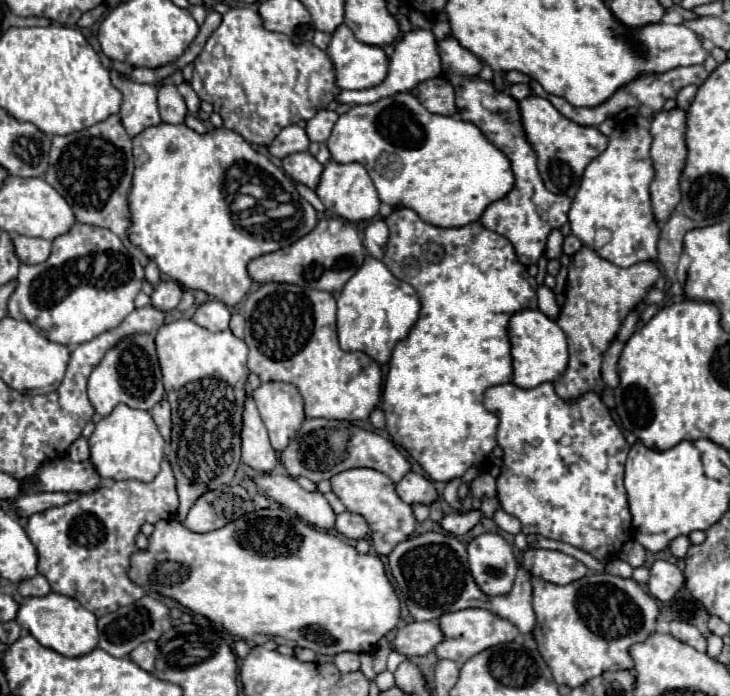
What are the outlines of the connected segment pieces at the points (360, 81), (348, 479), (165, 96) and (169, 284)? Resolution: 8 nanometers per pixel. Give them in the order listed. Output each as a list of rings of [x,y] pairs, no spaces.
[[[346,24],[338,26],[338,30],[332,34],[332,42],[330,42],[326,54],[330,56],[330,60],[334,64],[334,70],[336,70],[336,86],[342,88],[342,90],[370,88],[374,84],[380,84],[386,78],[388,58],[384,54],[384,48],[368,46],[368,44],[358,42]]]
[[[352,468],[332,476],[330,482],[332,482],[332,492],[342,500],[346,510],[362,514],[368,520],[370,528],[374,530],[372,546],[376,554],[388,556],[398,542],[406,540],[414,532],[416,518],[412,514],[412,506],[400,500],[394,482],[386,474],[372,468]]]
[[[162,84],[158,88],[158,110],[166,124],[184,124],[188,110],[174,84]]]
[[[164,280],[160,282],[152,296],[150,296],[150,304],[156,308],[156,310],[162,310],[162,312],[168,312],[168,310],[174,310],[178,306],[182,298],[182,290],[178,286],[178,282],[174,280]]]

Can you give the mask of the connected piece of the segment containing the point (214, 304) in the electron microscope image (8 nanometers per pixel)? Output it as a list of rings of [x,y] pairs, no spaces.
[[[208,300],[208,302],[198,306],[192,320],[198,326],[202,326],[206,330],[212,330],[212,332],[226,330],[228,322],[230,322],[230,308],[222,302],[218,302],[218,300]]]

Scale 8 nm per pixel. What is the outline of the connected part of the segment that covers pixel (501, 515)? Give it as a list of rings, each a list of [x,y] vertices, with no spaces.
[[[498,510],[498,512],[494,514],[494,520],[496,520],[496,524],[498,524],[502,530],[506,530],[506,532],[510,532],[510,534],[520,534],[520,530],[522,530],[520,520],[514,520],[514,516],[510,516],[510,514],[502,512],[502,510]]]

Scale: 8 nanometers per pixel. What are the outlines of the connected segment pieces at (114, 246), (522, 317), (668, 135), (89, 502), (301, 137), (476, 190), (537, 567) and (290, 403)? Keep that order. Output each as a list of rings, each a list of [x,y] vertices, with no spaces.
[[[78,224],[78,228],[72,228],[66,236],[58,236],[58,240],[52,242],[52,254],[46,262],[20,266],[18,288],[14,290],[14,296],[10,296],[8,312],[14,320],[26,320],[38,326],[40,332],[52,342],[78,346],[116,328],[128,314],[134,312],[134,298],[142,288],[142,280],[142,264],[130,256],[114,232],[100,226]]]
[[[522,310],[510,318],[510,342],[512,342],[512,366],[514,384],[518,388],[536,388],[544,382],[554,382],[568,368],[568,344],[566,334],[540,310]]]
[[[672,108],[672,110],[660,110],[654,118],[652,118],[652,148],[650,148],[650,156],[654,162],[654,182],[650,184],[650,194],[652,194],[652,208],[654,208],[654,216],[658,222],[666,220],[676,204],[680,202],[680,176],[686,164],[686,142],[684,142],[684,134],[686,134],[686,112],[682,108]]]
[[[164,460],[160,474],[152,482],[108,482],[98,492],[78,496],[64,506],[30,516],[26,534],[38,550],[38,572],[48,578],[52,592],[78,600],[100,618],[144,596],[146,590],[128,576],[130,556],[138,550],[136,534],[146,522],[156,524],[164,518],[174,518],[176,508],[174,474]]]
[[[294,124],[294,126],[282,128],[282,132],[276,136],[276,140],[272,142],[272,146],[268,150],[272,156],[284,158],[294,152],[304,152],[304,150],[308,150],[308,146],[310,146],[310,138],[308,138],[306,130]]]
[[[410,92],[394,94],[374,104],[352,106],[338,118],[326,144],[334,162],[360,162],[368,170],[382,202],[394,208],[414,208],[422,220],[440,228],[462,228],[478,222],[492,202],[500,200],[514,188],[510,160],[500,148],[486,140],[478,126],[456,116],[432,114]]]
[[[530,548],[524,552],[522,566],[532,574],[552,584],[570,584],[588,574],[588,568],[562,552]]]
[[[266,382],[252,394],[258,412],[268,428],[274,450],[282,452],[306,420],[304,400],[294,384]]]

